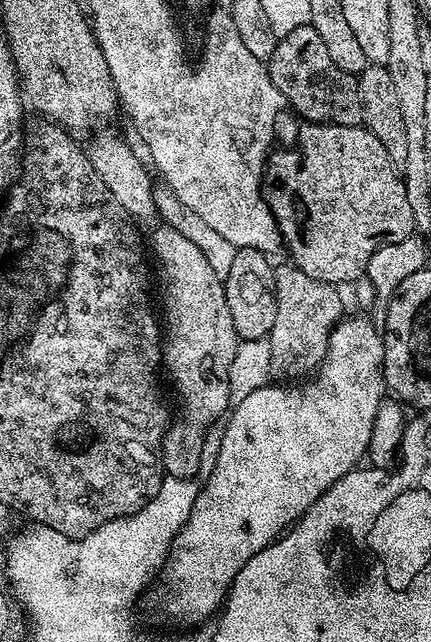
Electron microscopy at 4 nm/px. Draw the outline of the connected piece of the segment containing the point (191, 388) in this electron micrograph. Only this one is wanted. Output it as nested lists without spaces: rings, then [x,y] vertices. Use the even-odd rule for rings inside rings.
[[[160,226],[153,234],[152,240],[150,236],[150,252],[155,263],[156,260],[160,263],[160,276],[164,279],[162,328],[166,333],[166,343],[162,348],[162,364],[166,369],[166,376],[168,372],[177,394],[180,395],[180,404],[184,407],[185,416],[185,420],[173,419],[169,423],[168,432],[160,444],[160,463],[164,465],[167,475],[191,480],[201,475],[202,446],[208,429],[230,408],[230,366],[234,362],[238,337],[234,330],[234,318],[230,318],[230,306],[226,306],[224,281],[214,272],[210,262],[206,262],[206,254],[202,254],[202,250],[198,250],[198,246],[190,242],[190,238],[178,234],[176,228]]]

